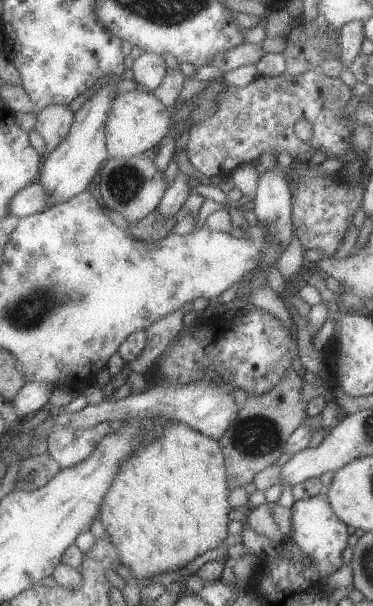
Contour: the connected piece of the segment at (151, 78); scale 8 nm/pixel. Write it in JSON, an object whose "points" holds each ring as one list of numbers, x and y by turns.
{"points":[[142,52,130,67,133,74,132,81,136,82,139,88,151,91,162,82,166,68,165,61,160,55]]}

